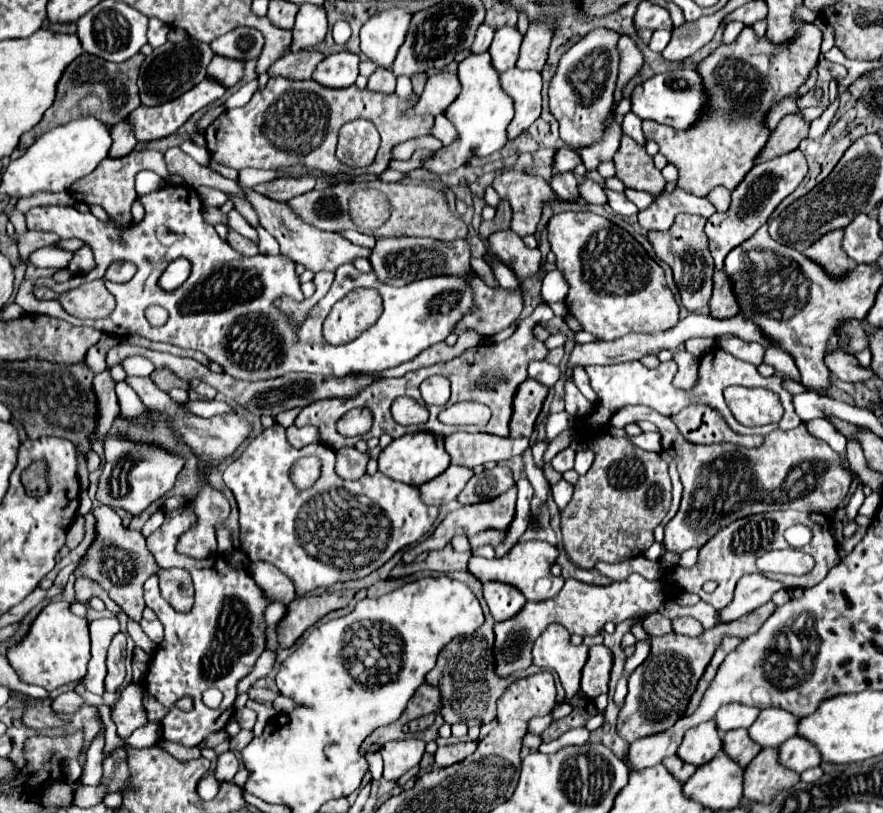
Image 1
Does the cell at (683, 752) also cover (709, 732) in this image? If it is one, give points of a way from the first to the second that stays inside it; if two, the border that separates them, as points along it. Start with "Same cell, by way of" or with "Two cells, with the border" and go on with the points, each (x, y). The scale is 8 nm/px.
Same cell, by way of (699, 749)

